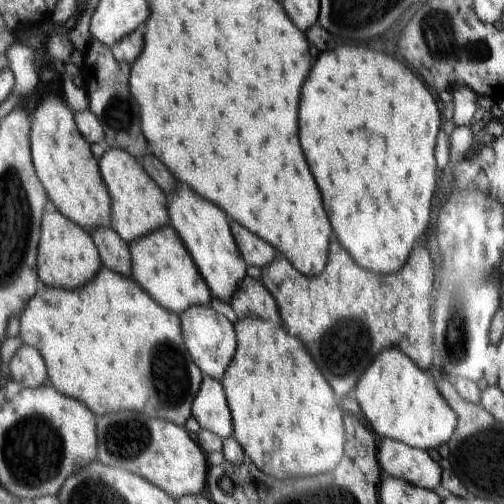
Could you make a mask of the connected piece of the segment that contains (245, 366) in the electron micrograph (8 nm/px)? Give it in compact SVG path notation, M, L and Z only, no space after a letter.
M257 316L240 317L233 324L237 349L221 383L234 420L234 436L244 449L246 458L264 474L279 481L333 471L343 457L344 410L336 402L330 384L320 374L306 348L294 336L288 336L284 326L268 327L266 324Z

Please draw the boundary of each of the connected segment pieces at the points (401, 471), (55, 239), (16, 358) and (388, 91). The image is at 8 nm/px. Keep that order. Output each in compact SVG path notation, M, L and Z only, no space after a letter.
M385 438L377 448L377 459L383 475L405 480L426 490L440 488L443 470L432 452Z
M50 201L50 206L46 206L45 220L42 221L41 246L38 249L38 274L41 275L42 284L64 290L80 288L93 280L100 268L100 257L92 234L66 218Z
M22 345L9 362L10 376L26 387L38 388L48 384L48 370L36 347Z
M354 46L328 50L320 56L312 78L304 86L304 98L298 120L300 144L322 192L334 235L358 266L378 274L402 270L416 238L427 230L432 212L438 178L434 146L442 122L434 96L402 62L382 56L382 52Z

